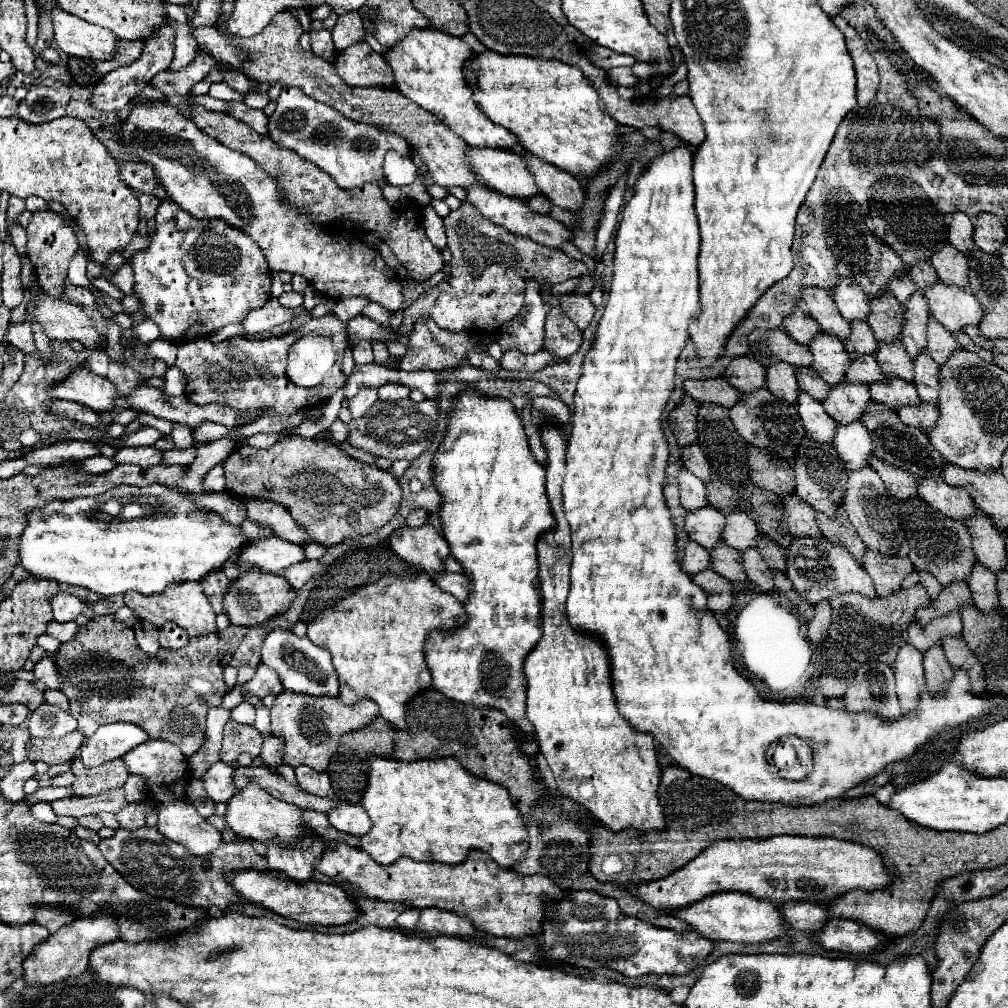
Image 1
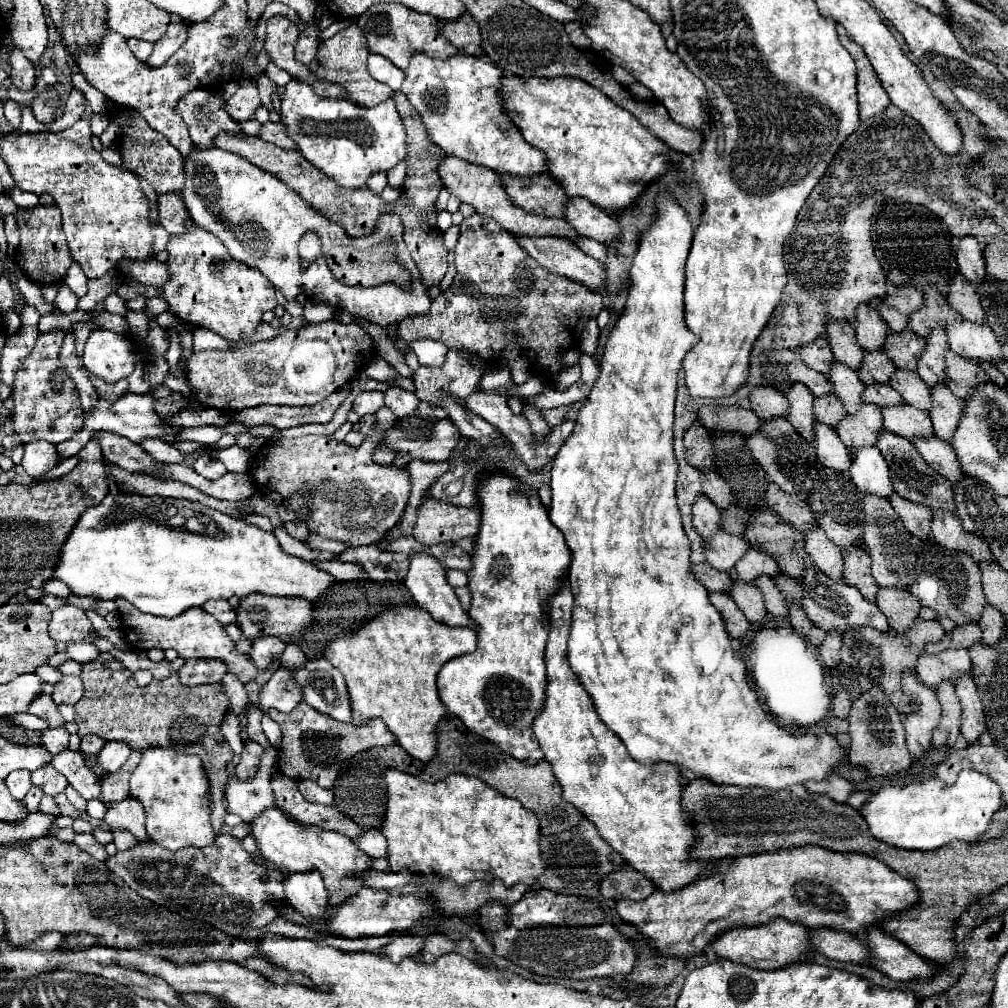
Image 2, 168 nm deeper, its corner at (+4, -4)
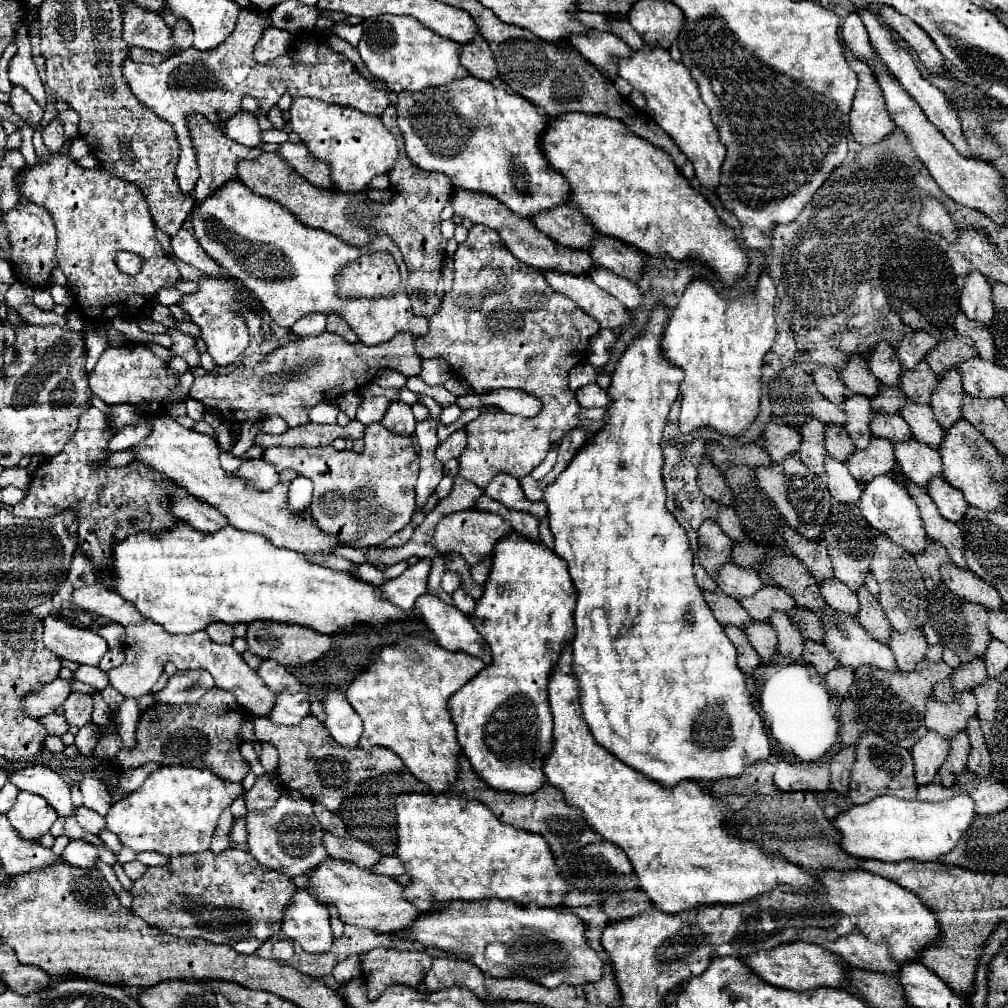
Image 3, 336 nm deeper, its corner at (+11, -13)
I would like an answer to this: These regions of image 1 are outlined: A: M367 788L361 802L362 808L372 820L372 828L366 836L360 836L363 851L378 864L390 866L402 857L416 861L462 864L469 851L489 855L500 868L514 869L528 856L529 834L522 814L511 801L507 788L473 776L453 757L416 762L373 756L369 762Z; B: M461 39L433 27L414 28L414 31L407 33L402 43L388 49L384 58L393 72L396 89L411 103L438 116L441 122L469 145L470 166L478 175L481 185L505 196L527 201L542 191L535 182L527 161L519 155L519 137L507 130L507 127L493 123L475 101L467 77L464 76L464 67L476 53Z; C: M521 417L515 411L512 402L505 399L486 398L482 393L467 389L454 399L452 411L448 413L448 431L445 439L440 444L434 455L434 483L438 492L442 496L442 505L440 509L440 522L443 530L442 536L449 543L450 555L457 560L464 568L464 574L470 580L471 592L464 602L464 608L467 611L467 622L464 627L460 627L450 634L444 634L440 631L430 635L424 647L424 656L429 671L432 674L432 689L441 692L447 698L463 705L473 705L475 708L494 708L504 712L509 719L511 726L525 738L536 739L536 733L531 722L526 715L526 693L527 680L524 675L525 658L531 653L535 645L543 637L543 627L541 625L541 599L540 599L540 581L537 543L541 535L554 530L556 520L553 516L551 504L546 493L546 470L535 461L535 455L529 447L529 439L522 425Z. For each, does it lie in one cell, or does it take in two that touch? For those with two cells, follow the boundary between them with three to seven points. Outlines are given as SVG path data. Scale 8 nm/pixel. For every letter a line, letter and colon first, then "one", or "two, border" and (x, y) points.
A: one
B: two, border (469, 147), (499, 148), (501, 150), (515, 150), (518, 152)
C: one

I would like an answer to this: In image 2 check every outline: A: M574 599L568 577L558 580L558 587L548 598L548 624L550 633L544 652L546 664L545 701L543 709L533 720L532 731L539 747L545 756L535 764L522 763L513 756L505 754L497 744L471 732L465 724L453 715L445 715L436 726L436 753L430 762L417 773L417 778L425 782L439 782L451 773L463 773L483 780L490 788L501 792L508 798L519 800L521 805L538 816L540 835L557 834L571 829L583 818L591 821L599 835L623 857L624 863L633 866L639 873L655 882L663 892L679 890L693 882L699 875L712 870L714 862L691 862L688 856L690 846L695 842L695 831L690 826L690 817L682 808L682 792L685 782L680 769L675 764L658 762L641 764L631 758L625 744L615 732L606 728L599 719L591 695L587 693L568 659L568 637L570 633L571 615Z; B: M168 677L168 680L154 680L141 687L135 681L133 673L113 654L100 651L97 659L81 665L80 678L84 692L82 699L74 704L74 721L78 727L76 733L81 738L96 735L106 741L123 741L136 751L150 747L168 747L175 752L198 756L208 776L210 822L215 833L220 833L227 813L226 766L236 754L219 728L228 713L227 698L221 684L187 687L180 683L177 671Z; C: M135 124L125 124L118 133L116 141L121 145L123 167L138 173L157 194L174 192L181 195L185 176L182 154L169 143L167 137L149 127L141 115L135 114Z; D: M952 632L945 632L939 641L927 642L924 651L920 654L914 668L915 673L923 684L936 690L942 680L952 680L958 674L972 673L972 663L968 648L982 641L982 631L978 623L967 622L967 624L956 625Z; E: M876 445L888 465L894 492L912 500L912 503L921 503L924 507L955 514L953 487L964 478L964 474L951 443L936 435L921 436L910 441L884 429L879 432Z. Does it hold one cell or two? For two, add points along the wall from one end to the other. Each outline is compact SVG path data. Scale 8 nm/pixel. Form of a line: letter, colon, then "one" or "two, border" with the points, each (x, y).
A: two, border (544, 760), (551, 766), (554, 778), (560, 786), (562, 796), (572, 803), (584, 817)
B: one
C: one
D: two, border (967, 649), (964, 647), (946, 647), (936, 653), (928, 649), (925, 650)
E: two, border (912, 441), (911, 443), (918, 453), (953, 485)

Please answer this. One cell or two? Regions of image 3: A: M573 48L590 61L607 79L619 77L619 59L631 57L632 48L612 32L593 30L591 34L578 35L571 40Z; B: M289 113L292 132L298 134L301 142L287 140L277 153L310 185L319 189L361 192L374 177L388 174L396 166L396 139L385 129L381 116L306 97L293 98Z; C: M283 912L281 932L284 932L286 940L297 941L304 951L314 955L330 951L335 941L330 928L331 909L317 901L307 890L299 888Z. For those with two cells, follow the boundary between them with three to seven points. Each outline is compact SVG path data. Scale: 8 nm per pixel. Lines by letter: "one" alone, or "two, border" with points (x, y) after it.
A: one
B: two, border (301, 142), (316, 159), (323, 160), (327, 164), (333, 187)
C: one

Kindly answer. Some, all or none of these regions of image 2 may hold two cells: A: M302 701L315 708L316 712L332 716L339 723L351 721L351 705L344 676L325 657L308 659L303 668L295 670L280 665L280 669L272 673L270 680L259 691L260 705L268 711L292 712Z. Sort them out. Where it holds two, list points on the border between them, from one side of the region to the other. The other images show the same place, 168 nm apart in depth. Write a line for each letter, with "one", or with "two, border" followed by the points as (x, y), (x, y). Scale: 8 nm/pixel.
A: two, border (279, 669), (286, 670), (300, 686), (302, 700)

